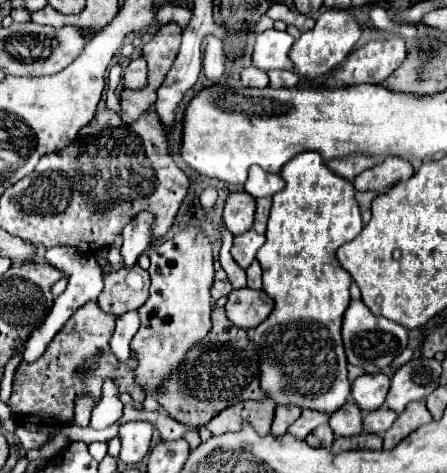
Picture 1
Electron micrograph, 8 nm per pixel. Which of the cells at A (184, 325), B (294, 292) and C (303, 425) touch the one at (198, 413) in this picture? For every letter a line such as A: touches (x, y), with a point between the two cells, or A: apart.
A: touches (189, 350)
B: touches (257, 364)
C: apart

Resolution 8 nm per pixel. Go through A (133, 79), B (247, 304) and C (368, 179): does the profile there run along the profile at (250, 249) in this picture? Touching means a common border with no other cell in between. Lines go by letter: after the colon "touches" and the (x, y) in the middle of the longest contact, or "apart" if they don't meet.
A: apart
B: apart
C: apart

